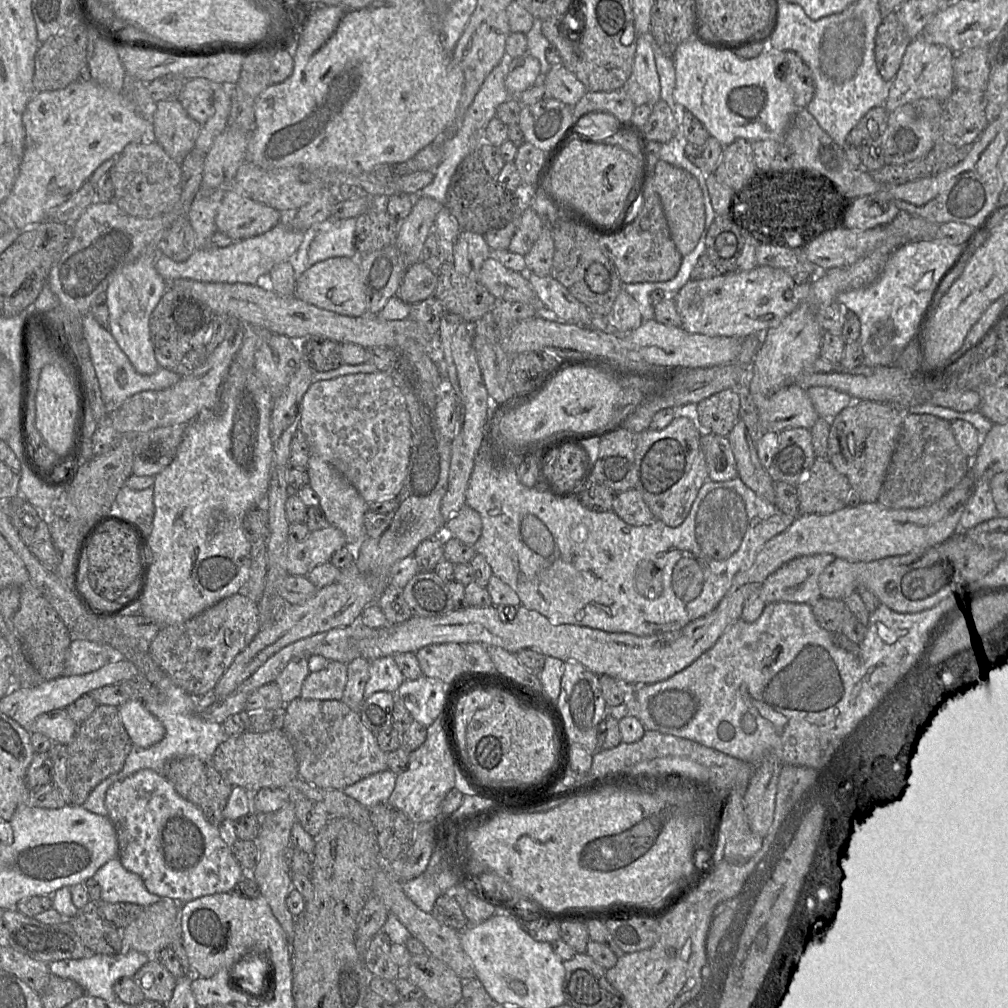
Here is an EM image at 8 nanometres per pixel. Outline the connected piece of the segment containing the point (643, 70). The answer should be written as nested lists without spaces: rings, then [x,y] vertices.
[[[639,35],[632,68],[632,80],[646,92],[648,103],[654,106],[660,99],[660,81],[656,70],[655,58],[651,49],[652,36]]]

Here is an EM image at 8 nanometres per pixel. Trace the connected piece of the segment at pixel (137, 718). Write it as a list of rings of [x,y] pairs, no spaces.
[[[131,700],[121,705],[119,716],[134,745],[150,747],[161,741],[165,735],[161,721],[140,700]]]

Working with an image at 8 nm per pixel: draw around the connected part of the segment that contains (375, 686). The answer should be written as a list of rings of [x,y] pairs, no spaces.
[[[385,656],[370,662],[370,678],[365,686],[364,701],[379,691],[396,693],[405,678],[393,656]]]

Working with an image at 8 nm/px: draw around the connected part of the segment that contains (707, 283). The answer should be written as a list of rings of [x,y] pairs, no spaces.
[[[757,266],[749,271],[689,280],[673,297],[681,327],[686,331],[708,336],[746,338],[749,335],[763,335],[777,327],[807,298],[810,284],[797,284],[782,269]]]

